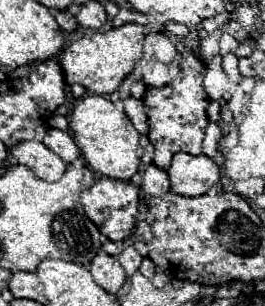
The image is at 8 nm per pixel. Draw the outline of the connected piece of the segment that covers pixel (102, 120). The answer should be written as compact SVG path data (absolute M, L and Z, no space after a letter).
M85 95L71 115L71 127L87 163L97 173L125 181L137 173L141 165L139 135L125 117L121 103L111 103L103 95Z

